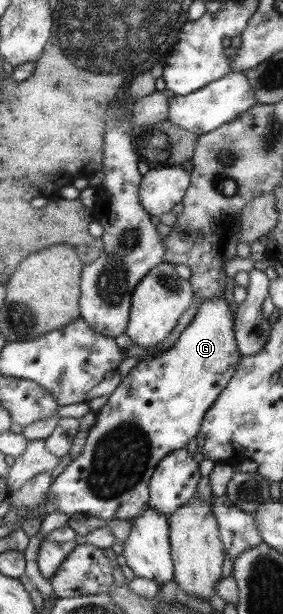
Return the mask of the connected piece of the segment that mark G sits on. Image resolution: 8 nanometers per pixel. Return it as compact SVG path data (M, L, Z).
M224 296L199 302L196 316L170 349L154 355L150 361L139 361L126 377L121 378L106 404L96 413L95 423L88 430L83 452L54 481L47 500L39 504L40 509L45 509L48 502L55 502L58 510L68 517L86 514L96 516L104 522L132 522L148 511L151 477L154 476L159 462L170 453L186 448L192 438L197 438L207 410L227 388L228 381L242 360L235 339L237 311L228 305L230 304Z

